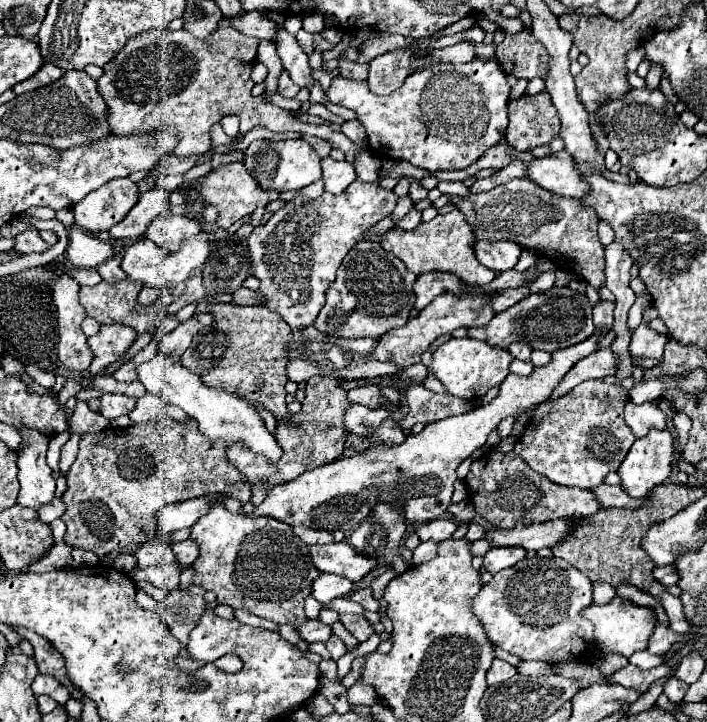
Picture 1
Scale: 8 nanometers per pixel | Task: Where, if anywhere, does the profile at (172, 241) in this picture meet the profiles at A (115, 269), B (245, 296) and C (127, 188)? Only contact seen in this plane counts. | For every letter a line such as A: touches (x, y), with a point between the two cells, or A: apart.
A: apart
B: apart
C: apart

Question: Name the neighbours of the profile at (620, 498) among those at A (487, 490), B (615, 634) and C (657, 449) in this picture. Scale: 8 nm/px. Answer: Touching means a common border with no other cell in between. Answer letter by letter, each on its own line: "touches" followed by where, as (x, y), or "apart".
A: touches (596, 498)
B: apart
C: touches (630, 495)

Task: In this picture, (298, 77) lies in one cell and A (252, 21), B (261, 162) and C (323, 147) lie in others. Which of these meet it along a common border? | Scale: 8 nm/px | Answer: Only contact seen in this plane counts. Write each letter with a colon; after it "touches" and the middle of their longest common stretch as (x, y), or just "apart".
A: touches (274, 33)
B: apart
C: apart

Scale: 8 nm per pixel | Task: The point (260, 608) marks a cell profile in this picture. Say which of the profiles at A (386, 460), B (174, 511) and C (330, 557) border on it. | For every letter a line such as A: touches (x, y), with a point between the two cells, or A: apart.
A: touches (272, 518)
B: touches (202, 515)
C: touches (312, 560)

